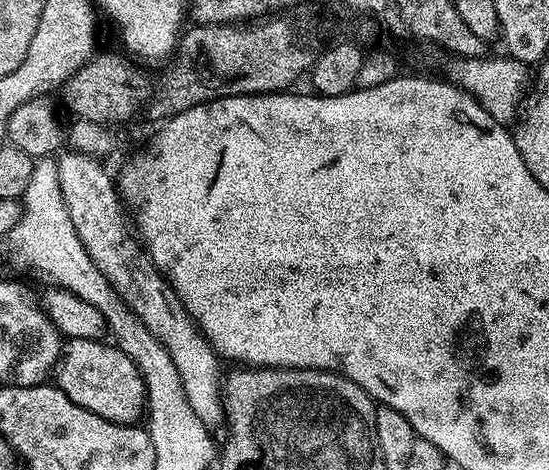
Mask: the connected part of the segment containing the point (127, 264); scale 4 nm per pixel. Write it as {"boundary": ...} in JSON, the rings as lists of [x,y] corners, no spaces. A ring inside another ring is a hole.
{"boundary":[[[77,152],[65,154],[58,162],[60,190],[68,216],[72,216],[72,228],[76,228],[80,244],[84,244],[84,252],[88,252],[92,264],[100,268],[104,280],[116,288],[120,300],[124,300],[127,308],[136,312],[144,328],[148,328],[148,332],[152,332],[152,336],[164,344],[168,356],[172,356],[172,364],[176,364],[176,372],[180,372],[180,384],[184,384],[184,396],[188,396],[188,404],[192,404],[192,412],[196,412],[196,416],[200,416],[208,428],[223,425],[224,378],[220,355],[210,347],[209,340],[190,319],[174,289],[162,277],[154,261],[147,256],[139,239],[132,233],[112,174],[98,163],[97,157]]]}

